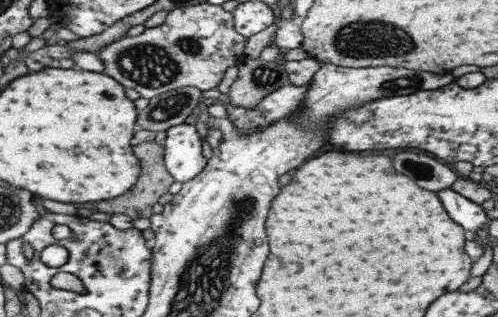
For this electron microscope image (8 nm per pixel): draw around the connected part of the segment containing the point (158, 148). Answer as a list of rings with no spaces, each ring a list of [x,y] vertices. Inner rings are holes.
[[[144,142],[136,144],[133,148],[133,155],[137,157],[139,161],[139,173],[135,184],[130,188],[131,192],[125,192],[121,194],[119,198],[113,198],[113,200],[105,200],[105,202],[97,202],[97,204],[83,204],[83,208],[91,208],[91,210],[99,210],[99,212],[109,212],[109,214],[126,214],[131,218],[151,216],[151,206],[157,202],[157,198],[167,192],[167,188],[173,184],[173,178],[167,172],[163,160],[163,145],[160,143]]]

